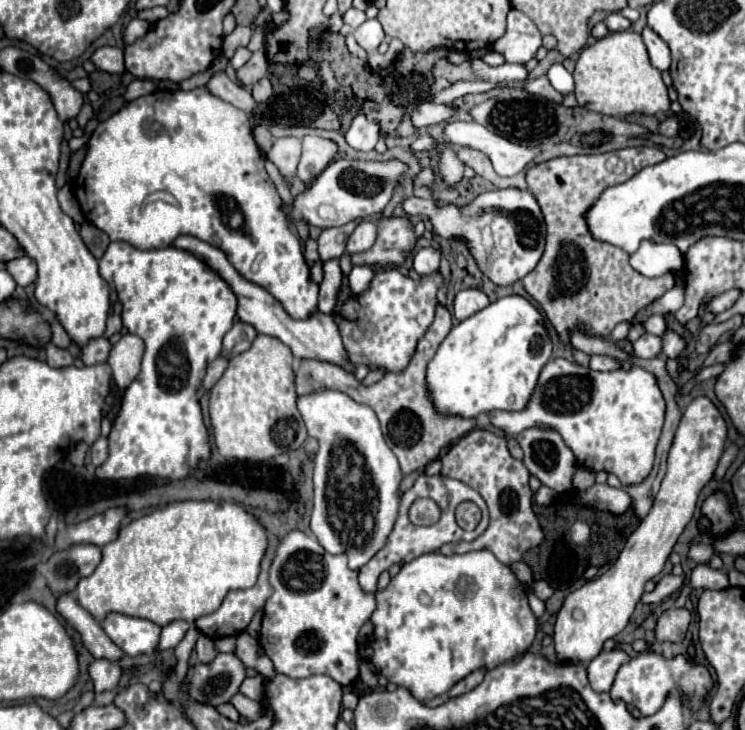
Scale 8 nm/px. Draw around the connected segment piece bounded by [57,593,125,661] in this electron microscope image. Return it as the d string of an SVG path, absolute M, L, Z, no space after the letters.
M71 593L61 595L57 601L57 611L69 621L71 627L75 627L81 633L81 639L85 647L93 653L97 659L109 659L109 661L121 661L125 653L107 637L107 633L99 627L99 623L93 619L91 613L87 613Z

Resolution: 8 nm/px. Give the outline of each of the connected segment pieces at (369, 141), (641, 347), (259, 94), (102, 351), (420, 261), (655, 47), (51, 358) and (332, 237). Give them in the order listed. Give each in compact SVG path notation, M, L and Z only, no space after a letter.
M357 113L357 117L353 119L351 127L345 133L345 139L353 149L371 151L375 149L379 135L381 135L381 125L377 121L367 119L365 113Z
M645 333L633 343L633 355L635 357L653 359L653 357L659 357L659 353L661 353L661 337Z
M267 77L259 79L255 85L253 85L253 97L261 103L261 101L267 101L273 93L273 87L271 87L271 81Z
M95 337L89 339L83 347L81 347L81 359L85 365L95 365L95 363L103 363L107 359L111 351L111 343L103 337Z
M425 247L425 249L419 249L415 253L415 259L413 259L413 269L421 275L433 275L439 271L439 265L441 265L441 253L433 247Z
M649 27L643 29L643 41L647 45L649 57L651 57L651 65L659 71L667 71L671 65L671 55L669 55L669 47L667 43Z
M51 341L45 343L45 353L47 353L47 363L51 367L63 367L63 365L71 365L73 357L67 349L61 349L57 345L53 345Z
M351 221L347 225L341 225L341 227L329 227L329 229L323 229L317 243L319 243L319 257L323 261L327 259L333 259L333 257L341 257L345 253L345 241L347 237L351 235L351 231L355 229L359 221Z

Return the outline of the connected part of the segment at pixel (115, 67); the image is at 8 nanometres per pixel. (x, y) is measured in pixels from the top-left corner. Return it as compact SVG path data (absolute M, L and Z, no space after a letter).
M101 47L93 53L91 61L99 67L105 69L109 73L125 73L125 65L123 65L123 49L119 47Z

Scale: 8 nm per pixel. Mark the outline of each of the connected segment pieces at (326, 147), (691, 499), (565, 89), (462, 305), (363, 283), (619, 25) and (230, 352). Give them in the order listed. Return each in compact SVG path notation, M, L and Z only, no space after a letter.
M305 135L301 139L301 145L303 145L303 153L299 159L297 177L305 185L309 185L335 159L335 155L339 153L339 145L331 139L323 139L315 135Z
M695 397L685 409L681 423L677 427L669 457L667 473L661 483L661 489L653 501L651 511L643 517L639 527L631 533L625 543L625 549L609 571L593 581L587 581L581 589L569 593L563 601L561 611L555 621L555 651L565 661L589 663L603 649L607 639L619 635L629 623L635 605L643 597L643 587L649 579L657 577L665 561L669 559L673 545L683 533L685 525L691 521L701 489L709 483L715 473L715 467L723 455L727 437L727 423L721 417L719 409L707 397Z
M553 65L549 71L547 71L547 77L551 81L551 85L561 93L561 95L569 95L575 91L575 81L573 81L573 75L561 65Z
M463 289L455 297L455 317L463 321L473 313L485 309L487 305L489 305L489 297L481 289Z
M365 265L353 267L353 271L351 271L351 275L349 275L349 287L351 287L351 291L357 293L357 295L363 293L363 291L369 287L373 275L375 275L375 273L371 271L371 267L365 267Z
M611 13L607 19L605 19L605 25L611 29L611 31L627 31L631 27L631 21L627 17L623 17L621 13Z
M237 321L237 323L227 331L227 335L223 337L221 357L231 359L231 357L235 357L235 355L247 351L247 349L251 347L255 335L257 335L257 331L255 331L251 325Z

